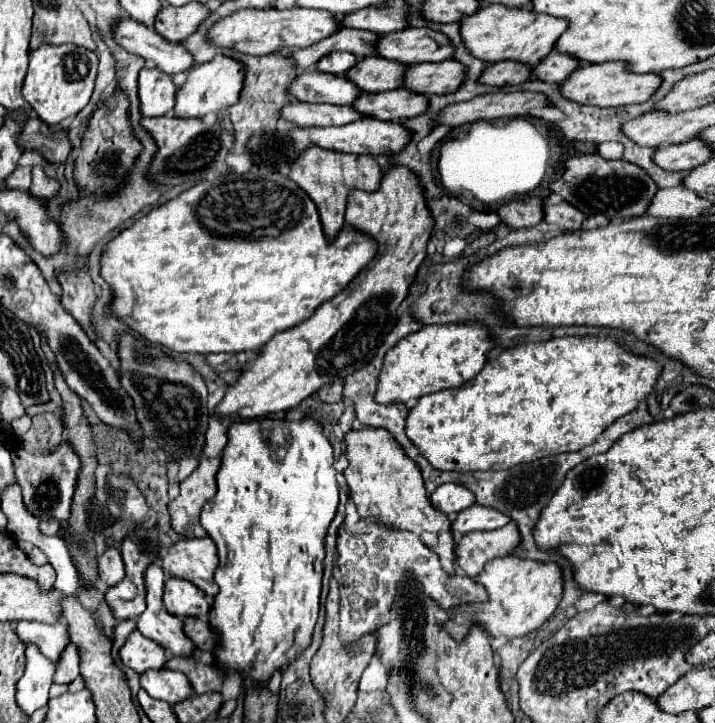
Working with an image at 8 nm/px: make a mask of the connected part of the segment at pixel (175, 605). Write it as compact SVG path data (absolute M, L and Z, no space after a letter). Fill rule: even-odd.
M175 577L165 583L163 603L165 609L175 617L207 617L211 609L205 593L199 591L199 587Z

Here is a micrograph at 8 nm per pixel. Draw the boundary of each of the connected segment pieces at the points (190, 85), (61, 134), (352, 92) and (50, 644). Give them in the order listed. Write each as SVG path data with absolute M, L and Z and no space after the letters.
M217 55L213 61L209 61L201 67L195 67L187 73L187 81L177 89L173 111L177 113L177 117L201 119L209 111L219 111L219 109L225 109L225 107L237 103L241 89L243 89L241 63L237 63L235 59L229 59L229 57Z
M39 119L27 121L19 141L25 149L35 149L47 161L53 161L53 163L63 163L71 151L67 131L61 131L61 129L49 131L49 127Z
M305 71L293 79L289 85L289 95L307 103L331 103L331 105L351 105L361 91L345 75L329 75L321 71Z
M19 621L17 623L17 635L23 639L23 643L33 643L39 647L39 651L51 659L53 663L59 661L65 645L69 643L67 625L63 623L37 623L37 621Z

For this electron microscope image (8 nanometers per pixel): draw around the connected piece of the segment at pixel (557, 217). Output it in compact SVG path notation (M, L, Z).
M565 201L557 203L557 205L545 203L543 221L551 223L551 225L559 225L563 231L575 231L575 229L581 229L581 225L585 221L585 215Z

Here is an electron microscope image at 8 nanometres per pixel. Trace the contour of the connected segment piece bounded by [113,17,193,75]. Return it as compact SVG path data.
M129 17L117 19L113 27L113 39L125 51L151 61L167 75L187 73L193 67L193 57L179 43L165 41L157 31Z

